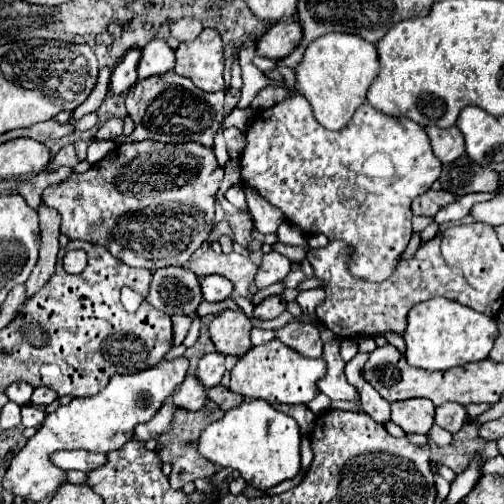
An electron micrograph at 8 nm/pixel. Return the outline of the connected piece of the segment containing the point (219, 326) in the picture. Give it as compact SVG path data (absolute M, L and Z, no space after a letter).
M227 308L211 322L209 334L217 352L243 356L251 348L251 340L249 340L251 328L253 326L249 318L243 314L243 310Z

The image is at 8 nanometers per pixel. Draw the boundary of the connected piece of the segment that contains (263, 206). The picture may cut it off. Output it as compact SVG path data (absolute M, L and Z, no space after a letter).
M245 186L245 194L247 194L247 204L249 204L249 214L253 216L255 228L261 234L275 234L277 228L281 226L281 222L285 222L285 216L279 208L271 206L263 196L259 196L253 188Z

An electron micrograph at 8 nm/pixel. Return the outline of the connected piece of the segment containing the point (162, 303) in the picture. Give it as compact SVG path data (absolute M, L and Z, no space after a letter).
M165 266L157 268L153 274L153 284L149 292L149 302L161 308L169 316L173 314L195 314L199 302L203 300L201 284L189 268Z

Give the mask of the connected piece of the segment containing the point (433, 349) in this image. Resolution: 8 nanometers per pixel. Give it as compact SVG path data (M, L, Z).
M431 298L411 308L409 324L405 328L405 356L409 364L423 370L449 370L453 366L463 366L469 362L485 360L495 344L497 322L485 314L457 304L447 298Z

